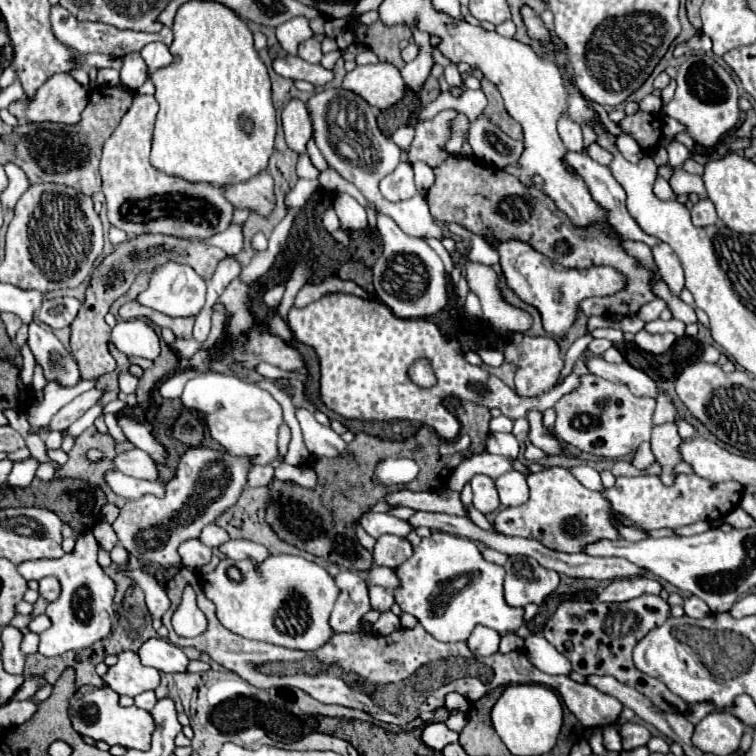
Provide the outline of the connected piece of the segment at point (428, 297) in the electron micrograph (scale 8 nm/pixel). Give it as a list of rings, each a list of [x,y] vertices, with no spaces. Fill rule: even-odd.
[[[375,210],[377,230],[383,240],[383,254],[373,266],[373,286],[383,304],[387,304],[399,318],[425,318],[449,302],[449,282],[441,258],[419,238],[407,236],[385,214]]]

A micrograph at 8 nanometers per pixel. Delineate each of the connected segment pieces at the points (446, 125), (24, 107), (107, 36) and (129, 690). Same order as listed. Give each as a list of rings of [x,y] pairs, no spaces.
[[[445,110],[445,112],[439,112],[433,120],[417,124],[415,140],[409,150],[411,164],[417,160],[423,160],[433,168],[449,158],[449,154],[443,148],[449,138],[451,120],[455,118],[455,114],[457,114],[455,110]]]
[[[53,74],[33,98],[21,98],[9,104],[9,112],[27,122],[79,124],[87,104],[87,92],[69,74]]]
[[[61,6],[51,8],[51,28],[53,28],[55,38],[75,52],[101,52],[101,54],[109,54],[109,56],[117,56],[117,58],[123,58],[129,52],[141,52],[141,48],[151,42],[163,42],[167,46],[173,42],[173,32],[167,26],[163,26],[163,30],[159,34],[137,32],[137,30],[119,30],[119,28],[101,24],[101,22],[79,22],[75,16],[65,12],[65,8],[61,8]]]
[[[131,650],[119,652],[119,662],[109,668],[103,682],[119,694],[137,696],[145,690],[155,690],[159,686],[159,672],[155,668],[143,666],[139,656]]]

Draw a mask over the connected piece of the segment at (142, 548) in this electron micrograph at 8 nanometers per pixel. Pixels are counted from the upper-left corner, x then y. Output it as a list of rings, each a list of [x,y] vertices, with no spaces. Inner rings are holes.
[[[189,448],[177,466],[177,474],[167,482],[165,498],[143,496],[129,500],[117,520],[113,522],[115,534],[121,546],[141,562],[181,566],[177,546],[189,538],[197,538],[201,530],[215,522],[229,506],[233,506],[247,486],[249,460],[229,456],[229,452],[217,452],[209,448]]]

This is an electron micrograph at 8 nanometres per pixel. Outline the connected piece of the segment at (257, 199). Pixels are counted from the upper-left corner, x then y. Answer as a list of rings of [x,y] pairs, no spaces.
[[[259,172],[257,176],[249,178],[247,182],[223,186],[223,196],[235,208],[249,208],[251,212],[259,212],[267,216],[275,206],[273,196],[273,178],[269,172]]]

